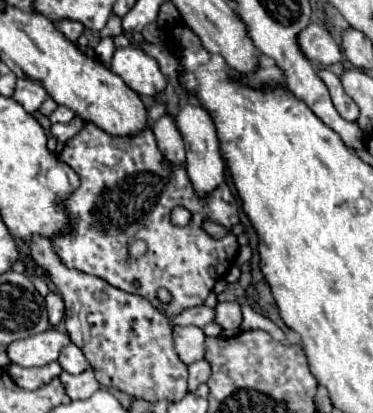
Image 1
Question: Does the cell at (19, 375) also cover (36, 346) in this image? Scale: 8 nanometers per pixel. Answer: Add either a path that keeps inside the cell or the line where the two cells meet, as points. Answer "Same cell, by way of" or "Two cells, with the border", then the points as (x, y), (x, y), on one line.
Two cells, with the border (11, 363), (17, 364), (22, 368), (39, 368), (46, 366), (46, 364), (51, 364), (52, 362), (58, 361)

